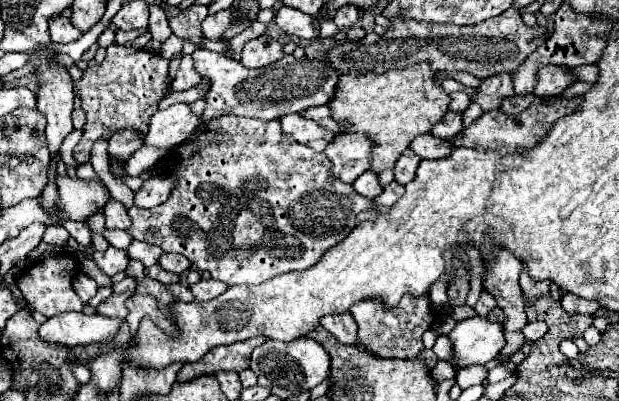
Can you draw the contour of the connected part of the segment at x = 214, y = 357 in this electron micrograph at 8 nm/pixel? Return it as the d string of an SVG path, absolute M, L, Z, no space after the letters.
M254 337L248 341L238 341L232 345L220 345L216 349L210 349L202 357L202 361L186 363L178 373L178 381L190 381L200 375L214 375L220 369L224 369L224 371L248 369L252 349L256 345L262 345L264 341L266 341L266 337Z

